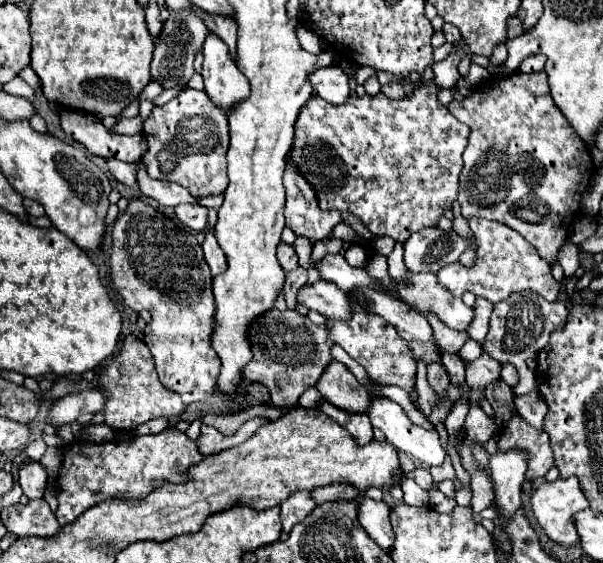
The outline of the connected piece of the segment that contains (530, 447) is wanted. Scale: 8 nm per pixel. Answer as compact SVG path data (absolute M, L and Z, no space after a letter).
M514 415L498 435L498 451L506 453L510 449L528 451L528 481L546 477L546 473L554 465L554 455L546 433L542 429L534 429L532 425L528 425L520 415Z

